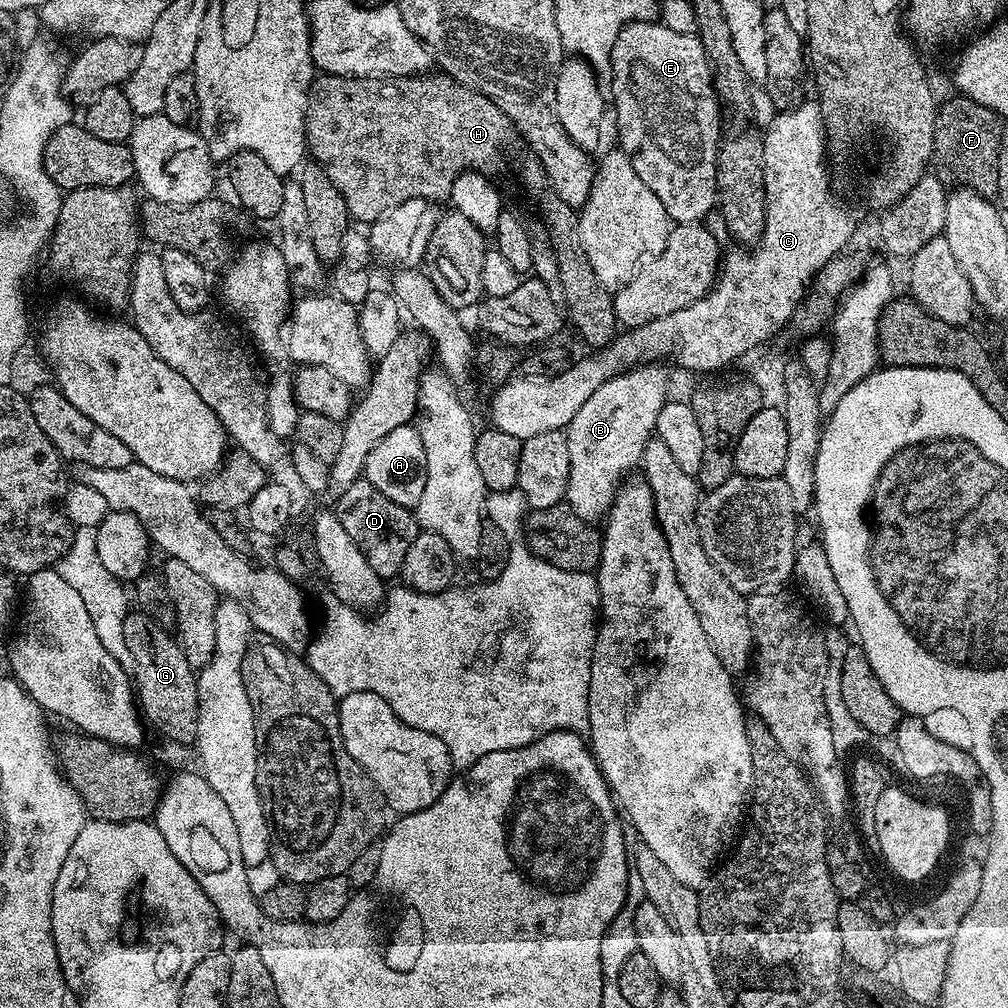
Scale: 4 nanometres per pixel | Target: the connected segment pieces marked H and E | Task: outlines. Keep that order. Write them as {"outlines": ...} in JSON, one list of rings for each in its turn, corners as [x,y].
{"outlines":[[[[320,74],[312,81],[312,89],[308,92],[308,105],[306,106],[306,118],[304,119],[304,142],[306,152],[315,163],[326,170],[330,182],[338,186],[338,194],[346,198],[348,215],[353,221],[361,220],[361,225],[371,226],[380,214],[389,210],[390,206],[398,206],[399,203],[406,202],[408,199],[424,199],[428,201],[444,200],[447,201],[452,194],[454,182],[462,173],[469,170],[473,172],[491,173],[491,168],[500,160],[500,155],[518,140],[518,133],[510,118],[498,110],[498,106],[490,98],[486,98],[481,92],[470,90],[462,86],[451,76],[439,74],[421,74],[415,76],[360,79],[350,76],[329,76]]],[[[636,20],[625,24],[614,42],[610,83],[610,100],[616,103],[616,132],[620,135],[618,148],[630,158],[634,174],[658,194],[658,202],[662,202],[669,221],[703,221],[718,204],[716,155],[720,153],[722,139],[722,101],[712,84],[712,64],[699,35],[678,34],[678,30],[670,30],[663,22]]]]}

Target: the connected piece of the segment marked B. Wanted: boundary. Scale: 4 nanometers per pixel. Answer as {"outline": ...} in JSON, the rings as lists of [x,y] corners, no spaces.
{"outline":[[[647,362],[627,372],[619,372],[614,378],[602,382],[602,386],[598,386],[598,390],[594,390],[594,394],[582,402],[582,410],[578,410],[578,414],[574,414],[568,423],[566,435],[570,446],[570,474],[566,503],[574,510],[574,514],[578,514],[578,518],[591,524],[603,521],[616,501],[622,481],[631,473],[628,471],[643,461],[644,448],[653,439],[656,430],[658,410],[662,410],[662,406],[670,399],[668,372],[664,367],[660,362]]]}

